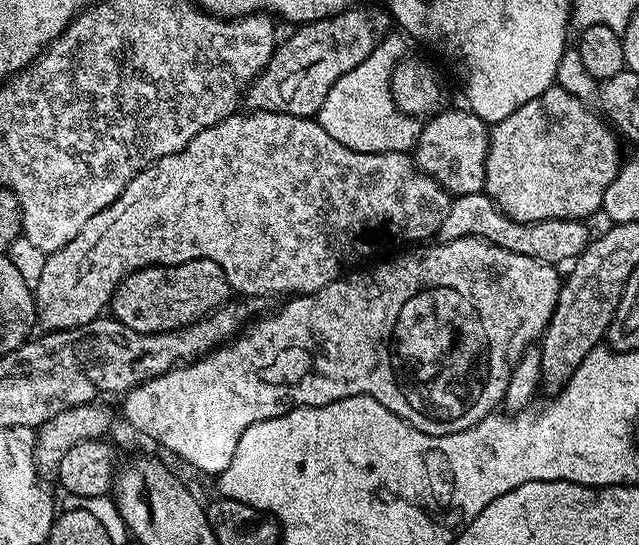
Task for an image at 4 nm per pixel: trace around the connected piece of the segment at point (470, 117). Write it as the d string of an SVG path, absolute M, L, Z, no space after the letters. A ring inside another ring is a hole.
M447 107L422 124L418 143L412 149L414 163L434 177L451 197L476 194L486 186L486 159L490 153L490 128L477 114L465 107Z

